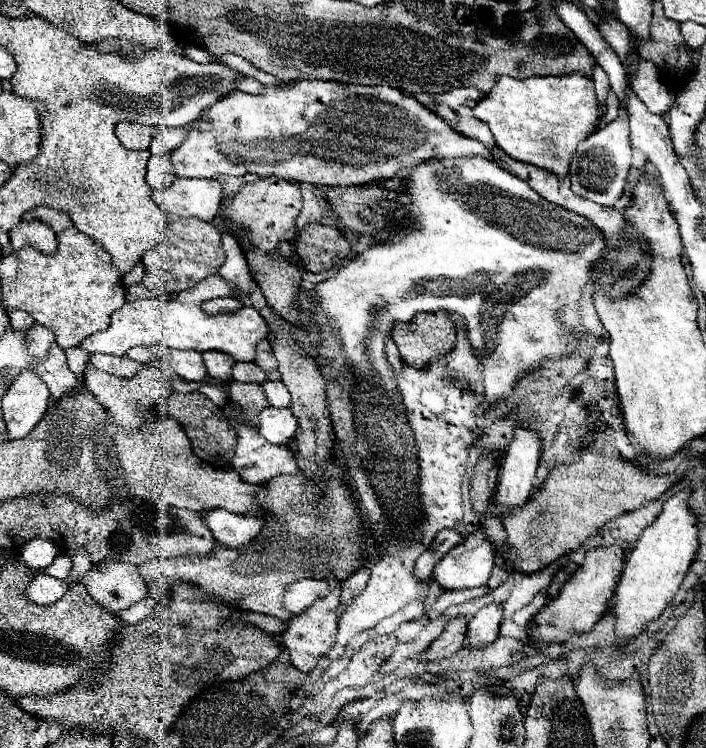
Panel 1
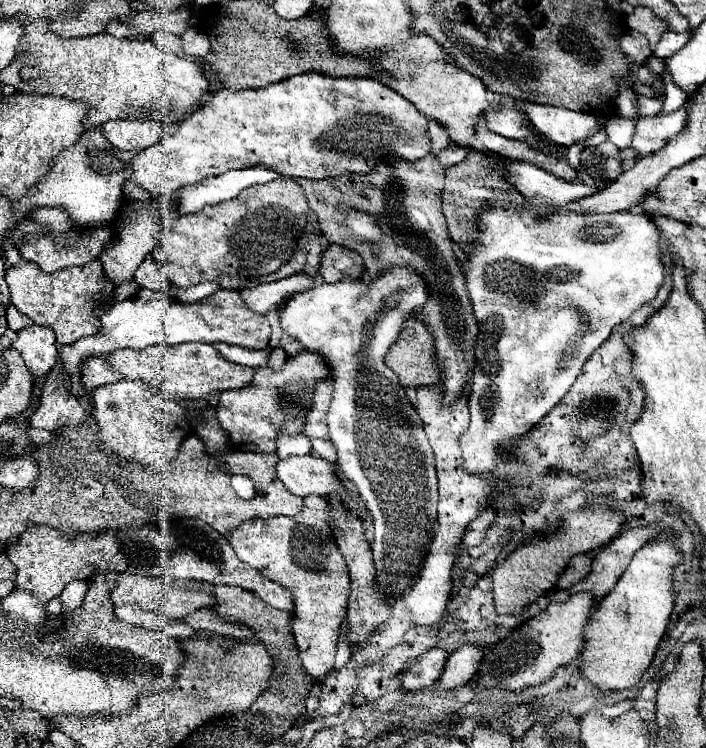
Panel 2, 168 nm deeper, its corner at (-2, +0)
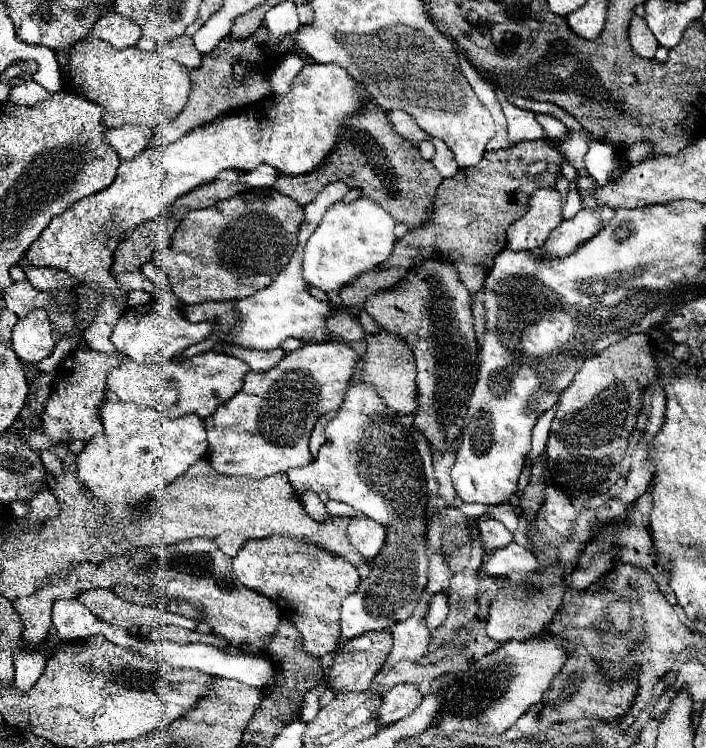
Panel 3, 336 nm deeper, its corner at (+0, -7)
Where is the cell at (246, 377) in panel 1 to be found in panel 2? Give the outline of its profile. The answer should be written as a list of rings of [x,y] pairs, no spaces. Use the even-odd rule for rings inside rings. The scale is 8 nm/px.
[[[186,342],[178,346],[164,346],[164,344],[152,344],[144,350],[124,348],[116,350],[106,360],[128,380],[144,380],[164,396],[164,400],[186,398],[208,398],[212,390],[234,390],[234,388],[246,388],[252,382],[252,376],[256,368],[240,366],[234,362],[228,362],[218,354],[218,350],[212,344],[200,344],[200,342]]]

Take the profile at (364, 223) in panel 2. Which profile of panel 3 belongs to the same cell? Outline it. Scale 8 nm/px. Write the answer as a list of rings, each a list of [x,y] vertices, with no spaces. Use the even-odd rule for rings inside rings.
[[[360,197],[352,203],[338,201],[322,217],[316,231],[310,235],[304,247],[302,277],[310,287],[324,293],[338,293],[344,285],[352,283],[362,273],[386,263],[392,255],[396,235],[394,219],[378,203],[368,197]]]

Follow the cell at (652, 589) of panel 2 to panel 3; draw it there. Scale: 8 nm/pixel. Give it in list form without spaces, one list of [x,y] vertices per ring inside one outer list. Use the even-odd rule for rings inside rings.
[[[572,653],[562,671],[552,679],[550,693],[546,693],[546,699],[538,711],[540,725],[538,729],[544,731],[546,727],[554,723],[568,723],[568,721],[580,721],[580,719],[598,719],[598,721],[614,721],[628,713],[632,707],[634,695],[636,695],[636,679],[622,681],[618,685],[612,685],[608,689],[608,679],[600,673],[598,665],[590,659],[588,653]]]

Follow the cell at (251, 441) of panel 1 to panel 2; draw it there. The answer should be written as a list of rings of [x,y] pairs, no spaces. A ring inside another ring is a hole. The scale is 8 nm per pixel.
[[[306,454],[306,456],[280,458],[276,464],[276,474],[286,484],[286,488],[296,496],[302,496],[302,498],[310,494],[326,496],[326,494],[338,492],[354,516],[358,518],[368,516],[366,504],[362,500],[352,498],[346,492],[346,488],[338,482],[334,464],[322,460],[320,456]]]

